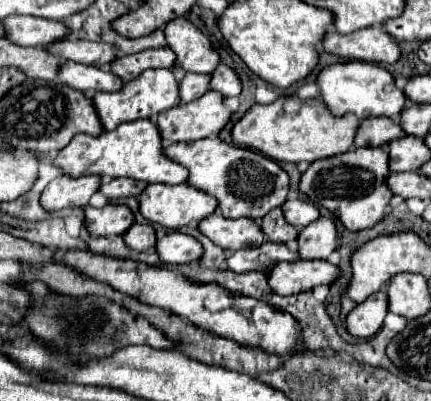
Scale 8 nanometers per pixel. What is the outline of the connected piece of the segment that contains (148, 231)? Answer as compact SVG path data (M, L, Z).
M134 223L130 227L130 231L126 231L126 235L122 235L122 239L134 251L146 251L146 249L154 247L154 243L156 243L152 225L138 225L138 223Z

